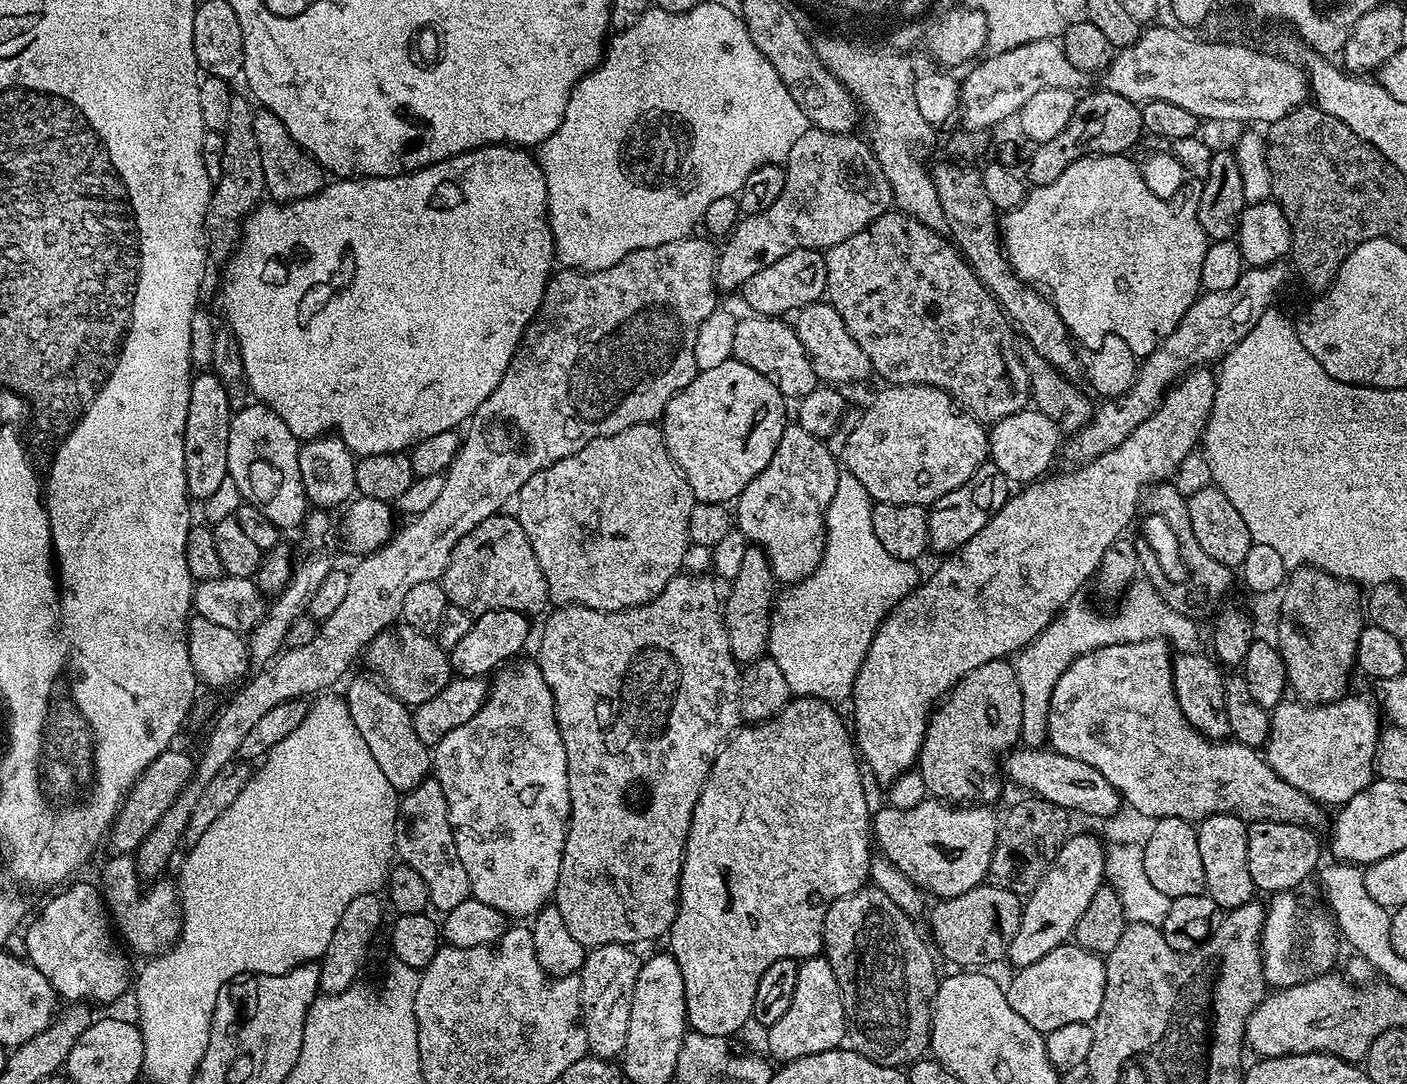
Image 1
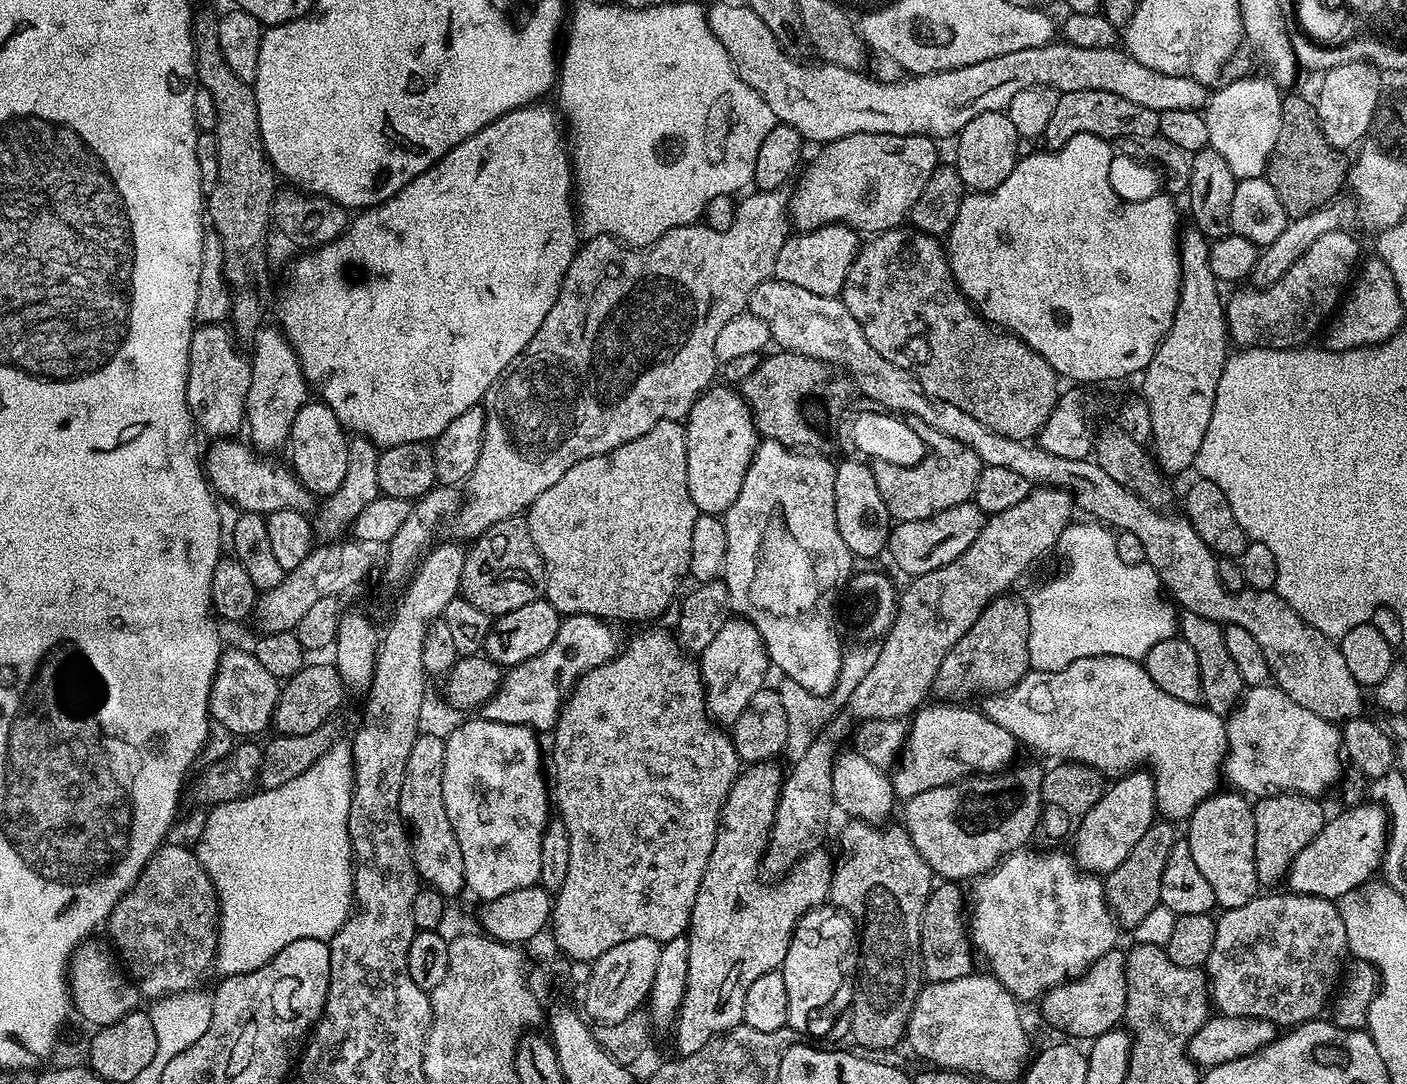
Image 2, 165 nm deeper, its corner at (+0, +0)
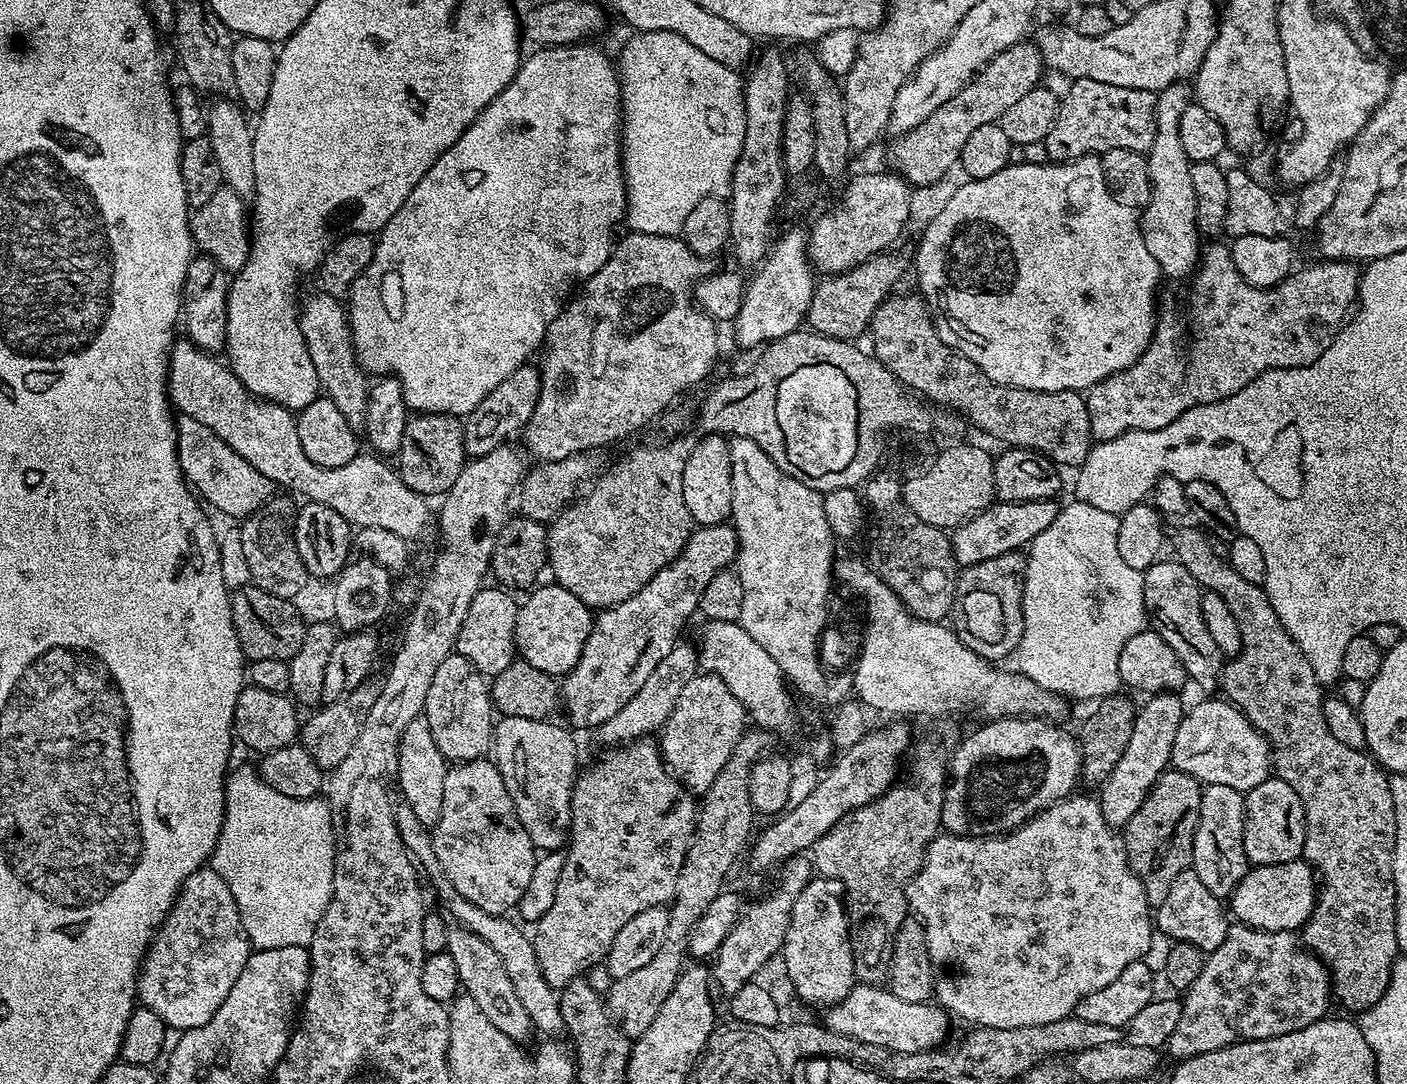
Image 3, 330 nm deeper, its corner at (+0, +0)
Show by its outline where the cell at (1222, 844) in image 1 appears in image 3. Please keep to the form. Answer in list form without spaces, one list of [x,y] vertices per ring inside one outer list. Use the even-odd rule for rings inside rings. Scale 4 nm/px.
[[[1217,784],[1203,785],[1200,793],[1200,817],[1192,836],[1190,868],[1202,878],[1202,886],[1210,894],[1221,898],[1231,897],[1250,867],[1244,849],[1244,798],[1245,793],[1234,790],[1234,786]]]

